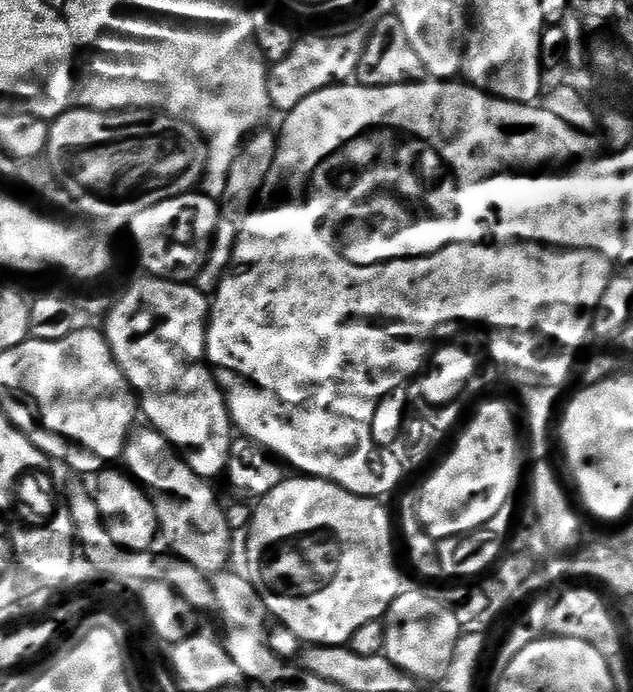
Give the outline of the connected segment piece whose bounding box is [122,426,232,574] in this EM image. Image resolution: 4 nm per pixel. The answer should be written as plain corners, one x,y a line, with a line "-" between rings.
151,426
143,427
137,427
125,440
122,464
132,479
150,493
160,523
159,535
176,556
198,570
207,574
225,571
232,552
232,528
215,490
205,477
190,470
161,432

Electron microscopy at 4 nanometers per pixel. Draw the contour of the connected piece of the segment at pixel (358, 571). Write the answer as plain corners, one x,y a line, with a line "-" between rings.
300,474
295,478
297,480
284,479
282,486
274,486
274,490
270,490
270,494
259,497
257,504
260,505
257,506
256,513
252,516
252,525
248,528
248,570
246,569
246,576
257,588
262,601
268,607
269,617
293,631
305,645
344,646
347,645
350,638
354,638
354,633
361,626
366,626
366,622
383,621
394,602
394,598
398,598
401,594
400,568
396,565
395,554
392,553
394,520
393,517
392,520
388,517
388,512
380,505
383,503
379,499
347,492
345,488
340,488
328,480
317,480
315,476

